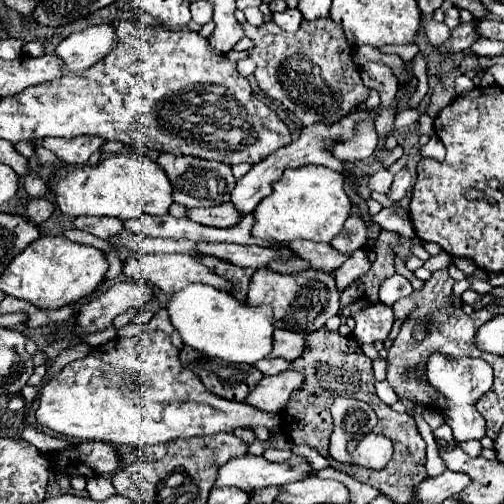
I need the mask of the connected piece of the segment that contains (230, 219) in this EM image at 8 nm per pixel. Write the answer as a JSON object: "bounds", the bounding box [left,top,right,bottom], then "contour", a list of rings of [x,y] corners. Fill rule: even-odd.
{"bounds":[188,202,242,228],"contour":[[[224,202],[220,206],[212,206],[212,208],[190,208],[188,218],[196,220],[204,226],[230,228],[240,222],[242,214],[236,210],[236,206],[232,202]]]}

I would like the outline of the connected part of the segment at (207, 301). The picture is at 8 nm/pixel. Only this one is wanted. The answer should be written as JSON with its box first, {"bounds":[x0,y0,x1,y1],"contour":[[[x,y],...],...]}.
{"bounds":[168,284,274,364],"contour":[[[192,284],[174,294],[168,302],[168,312],[174,328],[180,332],[184,344],[226,362],[256,364],[258,360],[270,356],[272,336],[274,336],[274,308],[248,306],[238,302],[232,294],[206,284]]]}

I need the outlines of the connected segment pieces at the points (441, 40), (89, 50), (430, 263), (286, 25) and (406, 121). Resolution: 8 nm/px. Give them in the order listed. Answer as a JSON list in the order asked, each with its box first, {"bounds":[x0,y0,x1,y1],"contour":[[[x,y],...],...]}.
[{"bounds":[424,18,452,46],"contour":[[[432,18],[426,20],[426,24],[424,24],[424,32],[426,32],[428,40],[430,40],[434,46],[442,46],[442,44],[446,44],[446,42],[450,40],[450,36],[452,36],[452,30],[450,30],[446,24],[436,22],[436,20],[432,20]]]},{"bounds":[56,24,118,74],"contour":[[[98,24],[64,38],[58,44],[56,54],[64,60],[64,68],[68,74],[84,70],[104,60],[116,46],[118,46],[116,28],[112,24]]]},{"bounds":[424,252,450,272],"contour":[[[440,252],[438,256],[432,256],[430,260],[426,260],[424,268],[430,272],[438,272],[438,270],[444,270],[448,266],[448,260],[450,260],[450,256],[446,252]]]},{"bounds":[272,8,302,32],"contour":[[[288,8],[288,10],[284,10],[284,12],[276,12],[272,20],[278,22],[278,26],[282,26],[282,30],[286,30],[286,32],[296,32],[296,30],[300,28],[302,16],[300,16],[300,10],[298,10],[298,8],[296,8],[296,10]]]},{"bounds":[395,109,420,129],"contour":[[[405,109],[395,116],[395,129],[400,129],[405,126],[410,126],[414,124],[420,116],[419,109]]]}]

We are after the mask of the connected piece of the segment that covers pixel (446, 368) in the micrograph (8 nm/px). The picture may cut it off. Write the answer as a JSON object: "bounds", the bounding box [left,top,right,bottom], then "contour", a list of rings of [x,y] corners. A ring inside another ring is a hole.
{"bounds":[428,354,492,442],"contour":[[[434,354],[428,360],[428,382],[432,382],[432,386],[436,390],[440,390],[448,400],[444,418],[446,418],[446,424],[452,426],[454,438],[458,442],[460,440],[482,440],[486,436],[486,420],[484,420],[484,416],[478,414],[478,410],[474,408],[474,402],[480,394],[484,394],[492,386],[492,366],[480,358],[452,360],[452,358]],[[472,394],[476,394],[476,396],[472,396]]]}

